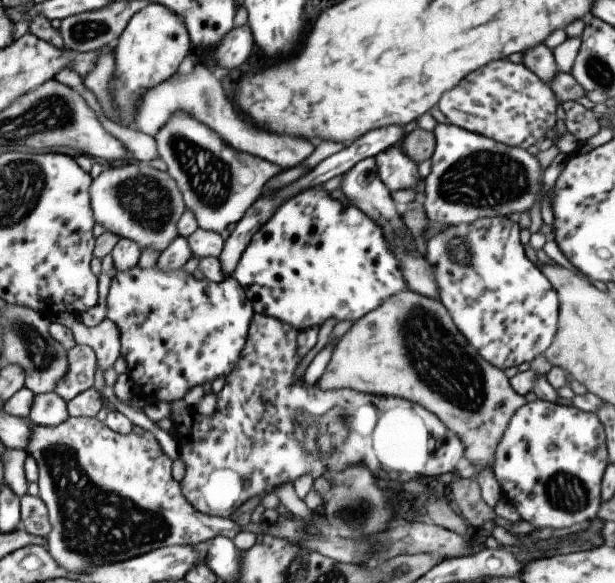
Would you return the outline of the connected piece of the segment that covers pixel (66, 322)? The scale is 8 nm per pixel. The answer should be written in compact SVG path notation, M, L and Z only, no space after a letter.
M60 310L60 314L51 321L68 328L76 345L88 346L94 352L97 367L102 373L119 358L119 333L110 320L105 319L94 327L86 327L77 320L75 314Z

